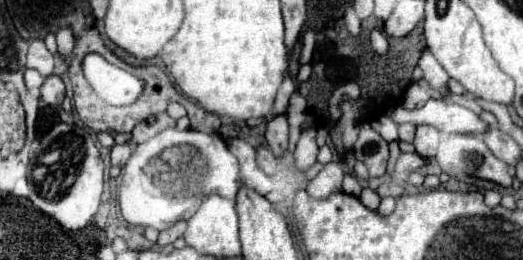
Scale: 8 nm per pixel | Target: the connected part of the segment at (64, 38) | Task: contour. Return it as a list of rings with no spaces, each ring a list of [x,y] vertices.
[[[69,26],[57,30],[57,46],[59,46],[59,54],[61,56],[65,56],[65,58],[71,56],[71,50],[75,46],[75,36],[73,36]]]

